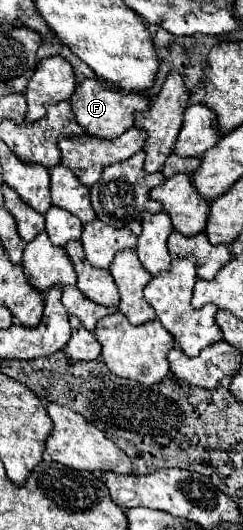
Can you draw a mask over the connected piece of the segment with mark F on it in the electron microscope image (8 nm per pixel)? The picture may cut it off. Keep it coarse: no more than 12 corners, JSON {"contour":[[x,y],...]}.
{"contour":[[96,79],[76,87],[70,105],[94,137],[114,139],[150,99]]}

